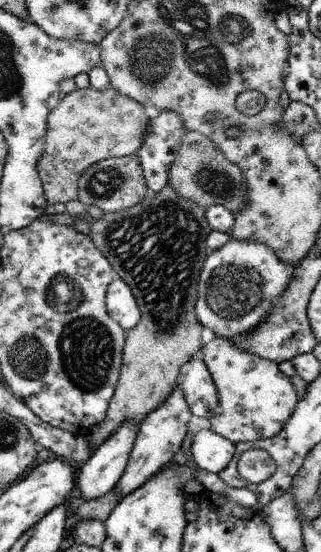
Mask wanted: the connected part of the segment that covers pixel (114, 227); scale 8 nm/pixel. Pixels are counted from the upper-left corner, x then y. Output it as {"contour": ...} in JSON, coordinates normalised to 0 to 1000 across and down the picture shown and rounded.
{"contour":[[[517,333],[492,351],[464,350],[442,366],[399,380],[330,384],[318,395],[277,395],[277,404],[277,429],[336,471],[361,502],[402,514],[439,569],[430,587],[389,605],[374,681],[330,757],[265,784],[280,812],[296,817],[399,757],[405,764],[436,768],[458,750],[498,739],[548,703],[564,668],[598,647],[620,643],[629,630],[623,601],[632,591],[611,576],[607,545],[617,536],[617,505],[654,457],[642,433],[664,415],[642,395],[642,379],[611,366],[579,362],[573,355],[555,355],[530,333]]]}

